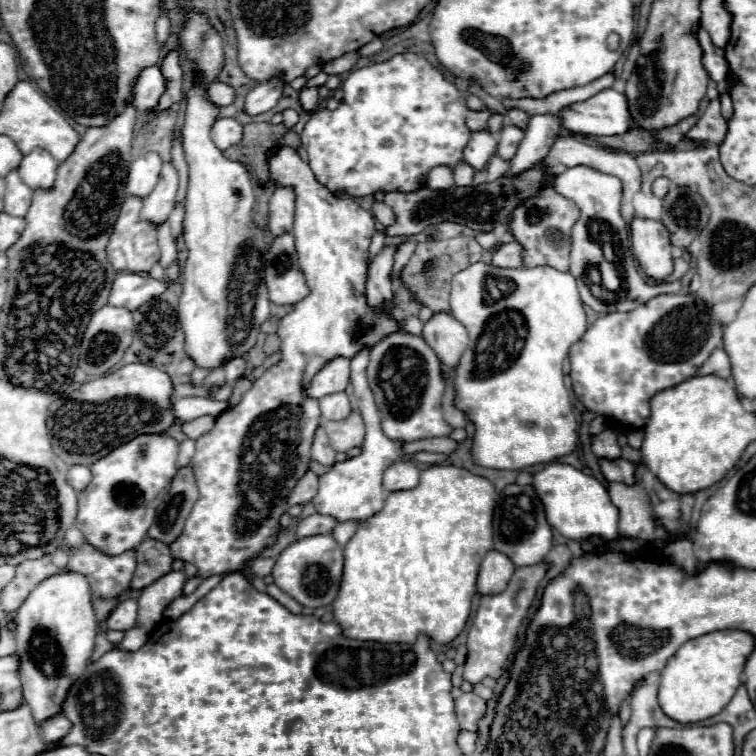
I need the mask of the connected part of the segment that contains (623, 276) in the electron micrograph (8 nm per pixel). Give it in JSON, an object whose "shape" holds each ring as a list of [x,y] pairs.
{"shape":[[[573,166],[555,174],[551,184],[561,196],[573,200],[581,210],[581,216],[577,224],[573,226],[573,236],[571,236],[571,242],[573,242],[571,244],[571,274],[577,278],[579,296],[583,304],[589,304],[593,310],[597,308],[597,298],[593,296],[593,292],[583,280],[587,268],[591,266],[595,266],[601,272],[601,286],[609,292],[607,298],[603,300],[607,304],[607,312],[629,312],[645,304],[649,298],[657,294],[677,292],[681,288],[679,282],[657,284],[649,280],[649,276],[641,270],[637,258],[633,256],[629,248],[629,226],[619,214],[619,204],[621,204],[619,178],[611,174],[603,174],[599,170],[591,170],[587,166]]]}

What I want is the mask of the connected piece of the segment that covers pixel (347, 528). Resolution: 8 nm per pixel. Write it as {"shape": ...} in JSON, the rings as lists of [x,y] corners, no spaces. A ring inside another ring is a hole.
{"shape":[[[343,522],[343,526],[337,526],[337,528],[333,530],[333,538],[335,538],[341,546],[345,546],[345,544],[351,540],[351,536],[355,534],[355,530],[357,530],[357,522]]]}

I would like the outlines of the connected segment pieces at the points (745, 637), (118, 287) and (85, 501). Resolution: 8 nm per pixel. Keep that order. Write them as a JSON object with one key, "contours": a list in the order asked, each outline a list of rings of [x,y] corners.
{"contours":[[[[719,630],[719,632],[711,632],[711,634],[703,634],[699,638],[693,638],[689,642],[685,642],[675,656],[665,664],[663,672],[661,672],[661,684],[659,684],[659,706],[661,710],[673,718],[679,724],[695,724],[695,722],[703,722],[715,714],[719,714],[727,702],[733,698],[737,686],[741,684],[739,674],[743,672],[745,660],[753,650],[753,636],[741,630]]],[[[177,262],[165,270],[165,280],[153,280],[151,276],[141,274],[117,274],[109,294],[111,306],[123,306],[127,310],[137,310],[145,302],[161,296],[167,288],[167,282],[175,282],[179,274]]],[[[139,434],[127,444],[111,450],[105,458],[91,464],[91,484],[79,492],[79,514],[75,526],[83,532],[85,542],[91,544],[95,550],[107,554],[107,556],[119,556],[127,550],[135,550],[147,536],[147,524],[143,520],[145,508],[151,500],[157,498],[157,494],[173,480],[177,474],[177,452],[179,442],[171,436],[163,434]]]]}

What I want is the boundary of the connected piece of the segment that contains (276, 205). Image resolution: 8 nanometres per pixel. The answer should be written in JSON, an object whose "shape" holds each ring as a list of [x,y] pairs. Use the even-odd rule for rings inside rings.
{"shape":[[[277,188],[269,202],[269,232],[277,238],[291,232],[295,196],[291,188]]]}

